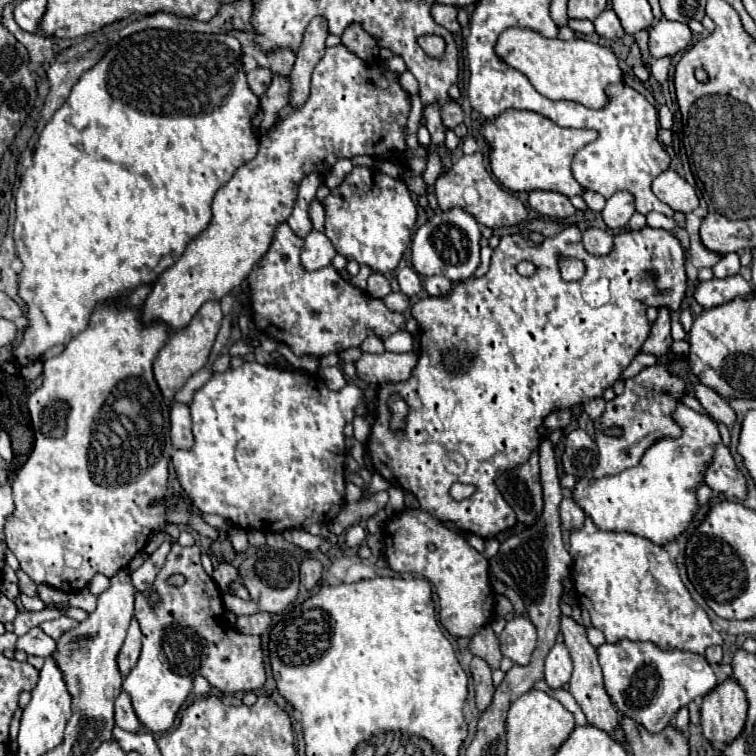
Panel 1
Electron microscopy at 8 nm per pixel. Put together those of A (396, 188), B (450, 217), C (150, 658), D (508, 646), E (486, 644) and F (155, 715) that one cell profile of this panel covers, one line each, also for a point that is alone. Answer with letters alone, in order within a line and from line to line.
A
B
C F
D
E

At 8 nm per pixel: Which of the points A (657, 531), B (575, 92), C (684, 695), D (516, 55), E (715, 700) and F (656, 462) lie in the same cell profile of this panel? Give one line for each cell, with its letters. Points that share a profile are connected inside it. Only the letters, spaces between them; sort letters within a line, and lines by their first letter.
A F
B D
C
E

